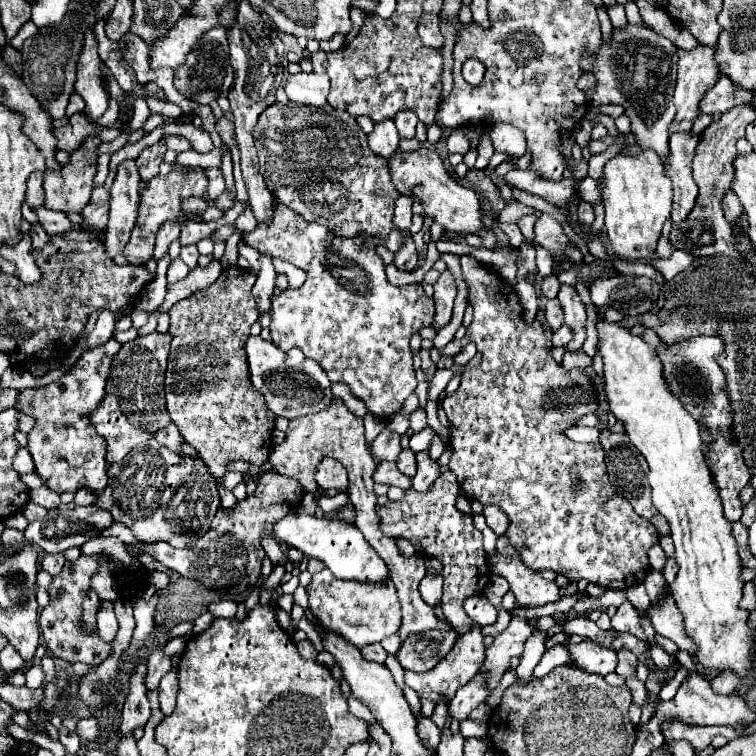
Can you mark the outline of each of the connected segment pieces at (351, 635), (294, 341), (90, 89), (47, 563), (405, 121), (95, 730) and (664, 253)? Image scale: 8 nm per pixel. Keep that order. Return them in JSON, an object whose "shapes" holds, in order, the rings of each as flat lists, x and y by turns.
{"shapes":[[[328,569,312,575,312,581,306,587,308,607,322,627,342,635,354,647,364,647,374,641,382,641,388,635,394,635,400,629,400,603,392,581,384,585,360,585,358,581,342,581,332,577]],[[274,201,272,221,262,221,254,231,244,233,244,243,250,247,280,257,294,263,306,271,306,281,300,289,286,289,272,299,272,323,270,335,272,343,284,351,298,347,308,359,314,359,328,375,332,383,344,383,350,387,350,393,364,401,368,411,380,419,386,419,402,409,404,399,416,389,418,381,412,369,410,337,420,329,432,323,434,319,434,299,426,297,422,285,390,285,386,279,386,265,376,253,376,247,362,249,368,233,360,237,344,239,336,237,328,227,318,223,304,221,298,213]],[[92,31,86,33,84,49,78,61,78,81,76,81,76,93,86,101,86,115,96,121,108,107,110,95,104,89,102,81,102,59,98,57,98,43]],[[56,553,56,555,44,555,44,559,42,559,40,565,42,565,42,569,48,571,50,575,58,575,58,573,62,571,64,563,66,563,64,555,62,555,62,553]],[[400,111,396,117,394,117,394,123,396,123,396,127,398,127,398,133,400,133,400,137,414,137,414,133,416,133,416,123,418,123,418,117,416,117,416,113,412,113,412,111]],[[96,717,82,719,82,721,78,721,78,725,76,725,76,735,78,735,82,741,96,741,96,739,100,739,100,733,102,733,102,729,100,729,100,723,98,723]],[[669,218,663,228,662,228,662,233,661,237,658,240,657,248,656,248,656,256,658,258,666,258,669,257,674,250,672,245,670,245,669,241,669,234,672,228,672,220]]]}

